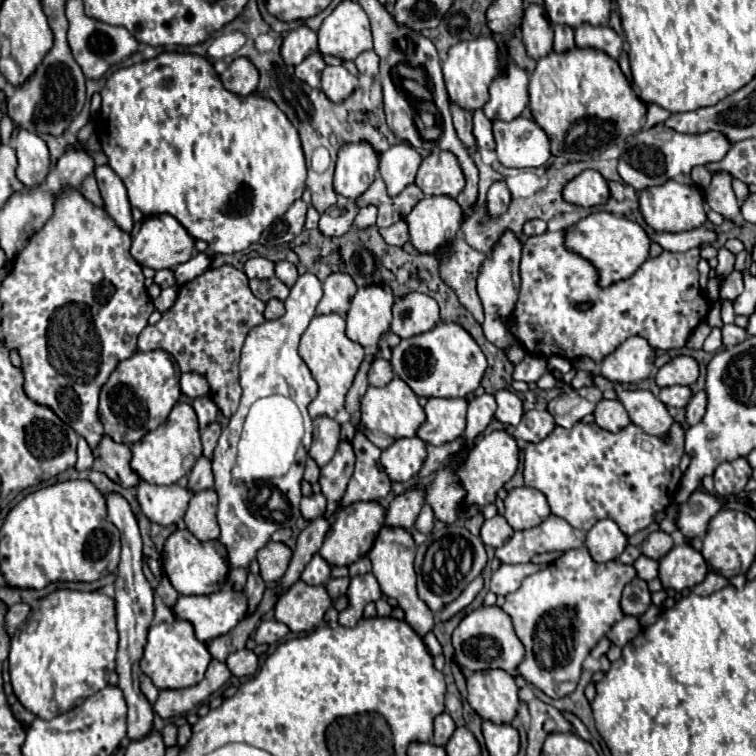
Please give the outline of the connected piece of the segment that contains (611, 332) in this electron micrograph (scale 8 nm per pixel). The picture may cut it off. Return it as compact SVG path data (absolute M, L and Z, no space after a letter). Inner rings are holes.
M542 233L530 237L522 247L522 263L520 263L520 297L514 309L514 327L512 333L516 333L518 341L524 345L524 349L532 355L542 357L564 357L568 361L590 357L596 363L600 363L608 353L612 353L620 343L624 343L632 335L644 337L652 349L682 349L686 341L690 339L692 331L706 319L710 305L704 297L700 283L698 283L698 261L700 261L700 247L684 251L684 253L662 253L660 257L646 259L640 269L624 279L618 281L606 289L598 285L598 273L584 257L568 251L564 247L564 233ZM590 301L592 307L584 313L574 309L574 303Z

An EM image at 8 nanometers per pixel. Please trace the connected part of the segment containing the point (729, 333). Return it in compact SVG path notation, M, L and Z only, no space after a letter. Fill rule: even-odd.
M732 323L732 325L724 325L722 327L722 337L724 337L724 345L732 347L732 345L738 345L738 343L746 341L748 333L746 333L746 329L742 329L742 327Z

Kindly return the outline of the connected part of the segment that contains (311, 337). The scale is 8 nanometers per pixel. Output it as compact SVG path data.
M330 313L330 315L316 315L308 329L302 335L300 341L300 357L310 369L314 381L318 383L318 395L308 405L308 413L312 419L326 415L330 419L336 417L336 413L344 407L344 399L348 389L352 387L352 381L360 369L360 363L364 359L362 345L350 341L346 337L346 321L344 317Z

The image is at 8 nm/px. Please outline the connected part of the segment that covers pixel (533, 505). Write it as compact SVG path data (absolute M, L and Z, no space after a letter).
M518 487L508 491L504 505L506 505L504 517L514 531L532 529L550 515L548 501L544 501L544 495L528 487Z

